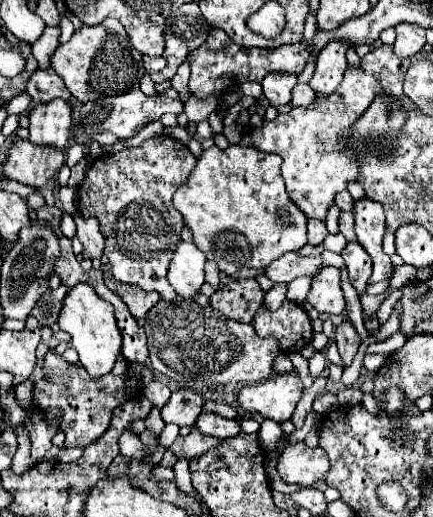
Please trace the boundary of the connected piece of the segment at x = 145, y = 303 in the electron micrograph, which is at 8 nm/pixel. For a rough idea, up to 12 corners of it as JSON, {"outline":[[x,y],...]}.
{"outline":[[103,266],[105,286],[127,304],[135,320],[161,300],[139,286],[117,282],[109,266]]}

